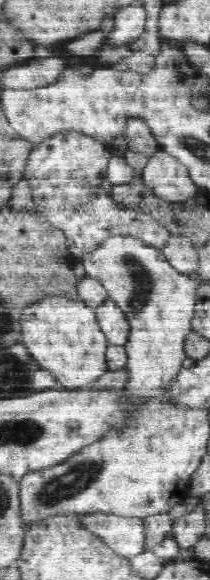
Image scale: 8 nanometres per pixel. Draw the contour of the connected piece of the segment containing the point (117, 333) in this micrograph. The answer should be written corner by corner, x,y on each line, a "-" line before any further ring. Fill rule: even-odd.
111,299
106,300
97,312
98,322
102,324
102,332
105,332
109,344
125,346
131,333
131,326
125,313

